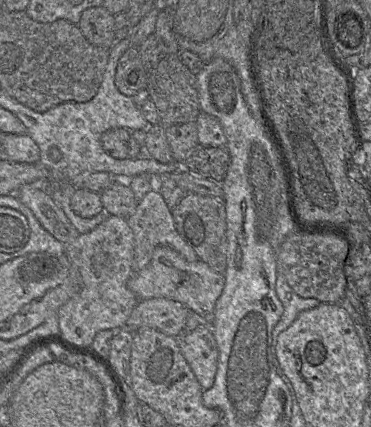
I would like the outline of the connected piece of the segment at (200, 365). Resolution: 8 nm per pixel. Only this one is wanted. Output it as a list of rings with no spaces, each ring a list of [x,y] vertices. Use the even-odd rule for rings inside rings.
[[[208,326],[198,327],[191,332],[183,332],[178,339],[181,352],[195,374],[198,382],[204,390],[208,390],[214,384],[218,367],[218,346],[212,329]]]

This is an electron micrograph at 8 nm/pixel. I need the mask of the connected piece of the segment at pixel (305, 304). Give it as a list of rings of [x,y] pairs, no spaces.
[[[277,272],[275,291],[283,305],[283,314],[272,331],[274,349],[277,337],[294,322],[300,312],[315,308],[321,303],[314,298],[298,296],[281,272]]]

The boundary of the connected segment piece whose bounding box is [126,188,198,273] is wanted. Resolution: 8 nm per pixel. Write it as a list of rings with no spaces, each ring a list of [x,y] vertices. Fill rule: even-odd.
[[[153,188],[138,201],[134,213],[127,217],[126,220],[134,236],[133,273],[139,272],[147,266],[157,246],[168,246],[189,262],[198,259],[194,250],[178,233],[173,221],[172,211],[157,188]]]

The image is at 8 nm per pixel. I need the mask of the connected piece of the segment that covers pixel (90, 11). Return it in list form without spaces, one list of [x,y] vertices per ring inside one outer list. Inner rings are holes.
[[[103,6],[85,9],[78,27],[85,38],[95,46],[111,49],[116,41],[114,15]]]

